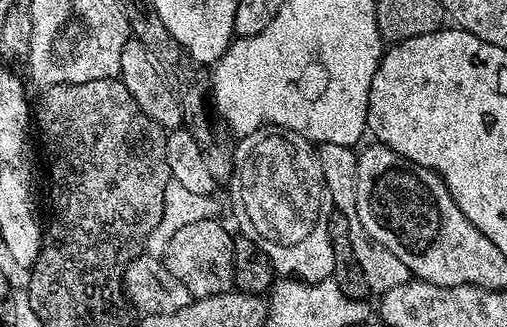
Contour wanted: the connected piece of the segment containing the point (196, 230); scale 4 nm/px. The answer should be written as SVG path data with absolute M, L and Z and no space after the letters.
M218 218L205 221L193 221L191 225L184 225L173 239L169 241L167 252L162 260L169 273L189 289L192 297L204 299L210 295L220 295L232 290L235 278L233 277L233 249L235 240L232 232L227 232L219 224Z

